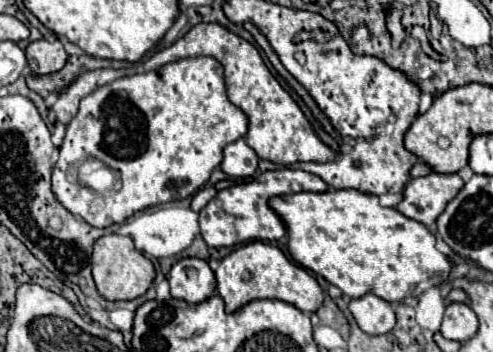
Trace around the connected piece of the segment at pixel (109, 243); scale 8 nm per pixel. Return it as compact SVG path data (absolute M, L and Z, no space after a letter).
M104 235L94 243L92 255L92 275L98 287L98 293L106 301L132 301L144 295L154 279L154 265L146 259L136 247L130 237L124 235Z

